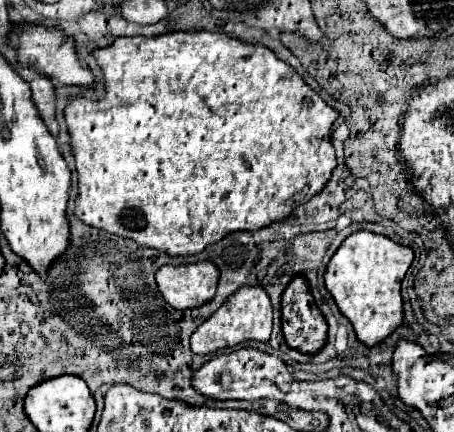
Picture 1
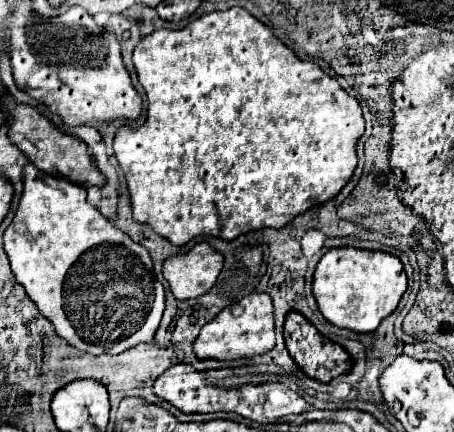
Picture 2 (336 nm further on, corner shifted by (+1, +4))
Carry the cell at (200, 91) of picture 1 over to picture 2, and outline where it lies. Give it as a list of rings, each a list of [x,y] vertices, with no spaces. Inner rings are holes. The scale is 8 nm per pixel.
[[[233,7],[227,11],[213,11],[197,17],[183,29],[161,29],[143,37],[133,51],[133,65],[139,75],[139,81],[147,93],[147,119],[141,127],[119,127],[113,139],[113,151],[119,161],[119,167],[125,173],[133,219],[137,223],[149,225],[157,235],[169,239],[173,245],[183,247],[197,235],[211,235],[225,241],[231,241],[243,233],[273,227],[285,227],[293,217],[305,213],[313,205],[321,205],[333,199],[343,185],[351,179],[357,167],[355,143],[365,131],[365,121],[361,115],[361,105],[355,97],[347,95],[337,79],[325,75],[317,63],[299,61],[291,49],[287,49],[273,31],[247,13],[243,7]]]

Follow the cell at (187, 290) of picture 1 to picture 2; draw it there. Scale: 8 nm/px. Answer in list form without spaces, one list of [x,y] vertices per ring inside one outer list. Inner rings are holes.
[[[203,241],[185,255],[165,259],[163,277],[177,301],[189,301],[205,295],[215,285],[221,267],[221,253],[217,253]]]

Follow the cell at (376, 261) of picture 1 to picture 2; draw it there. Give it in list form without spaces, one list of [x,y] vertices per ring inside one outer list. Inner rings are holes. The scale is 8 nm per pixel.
[[[337,247],[327,251],[315,267],[313,295],[327,321],[355,333],[373,333],[389,317],[407,289],[407,275],[399,257],[385,251]]]

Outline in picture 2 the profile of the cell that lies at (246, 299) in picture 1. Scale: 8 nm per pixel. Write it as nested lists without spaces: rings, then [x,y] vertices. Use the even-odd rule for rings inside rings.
[[[249,293],[241,299],[241,303],[233,303],[225,307],[213,321],[209,321],[199,337],[193,343],[193,351],[199,359],[239,359],[253,357],[269,351],[275,345],[273,331],[273,303],[265,293]]]

